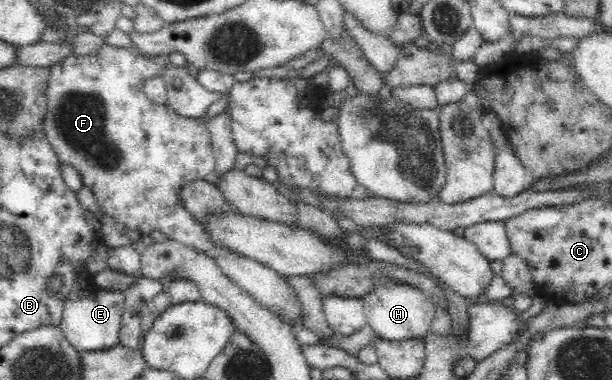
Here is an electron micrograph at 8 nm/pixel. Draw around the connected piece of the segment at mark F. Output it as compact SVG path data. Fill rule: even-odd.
M104 43L93 55L69 55L52 65L51 77L45 91L45 138L55 150L60 163L70 163L79 171L83 186L93 192L101 212L105 215L123 223L129 229L135 229L142 236L158 230L167 238L187 245L190 249L205 252L261 308L269 310L292 327L302 327L304 312L296 290L287 282L287 278L250 257L215 246L200 222L185 210L185 206L181 206L181 189L191 181L211 177L215 169L215 157L205 116L197 119L183 117L166 103L157 105L149 101L144 92L145 81L159 76L169 65L169 61L168 55L147 56L131 46L116 48Z

